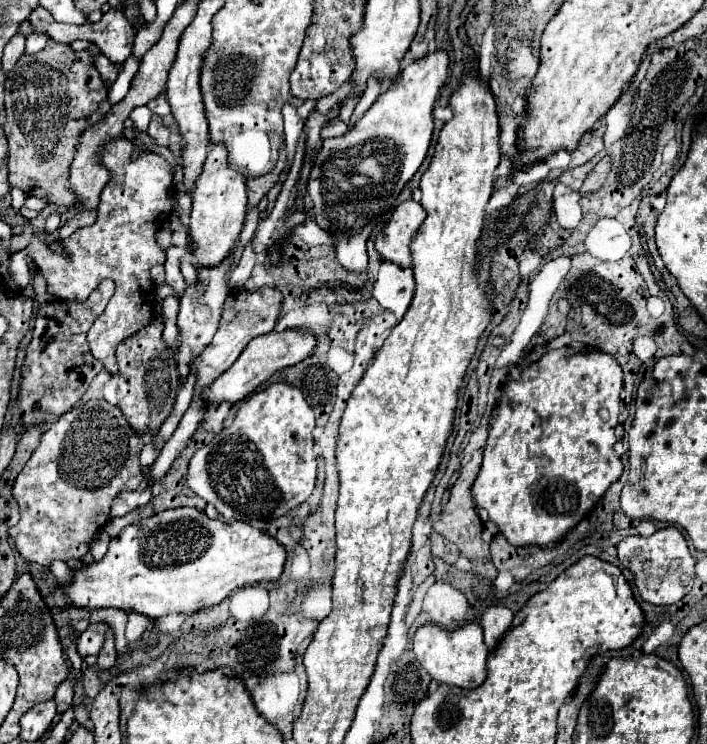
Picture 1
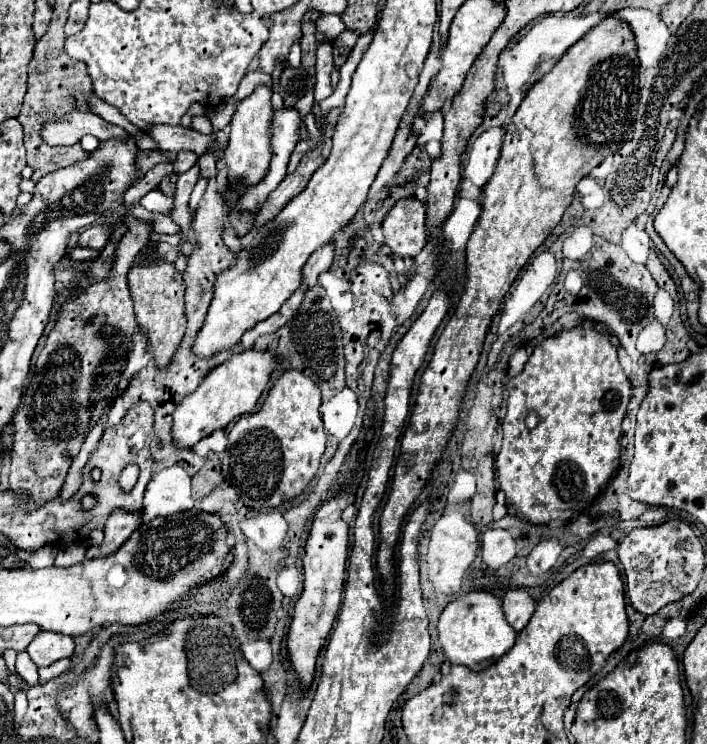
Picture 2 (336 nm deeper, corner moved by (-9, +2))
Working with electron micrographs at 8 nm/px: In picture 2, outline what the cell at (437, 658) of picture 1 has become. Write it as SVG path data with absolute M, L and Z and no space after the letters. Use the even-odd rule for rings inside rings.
M470 591L448 603L438 619L436 631L444 657L452 665L464 665L472 671L486 671L516 641L516 631L510 625L506 625L502 601L486 591Z

